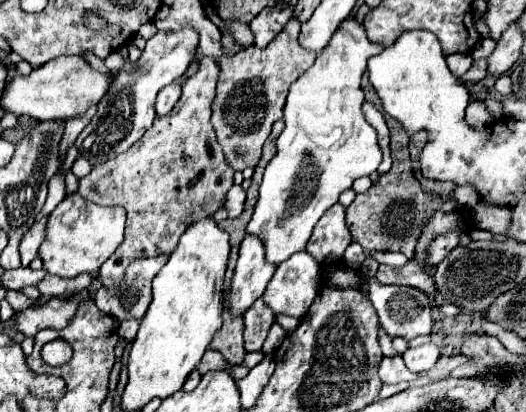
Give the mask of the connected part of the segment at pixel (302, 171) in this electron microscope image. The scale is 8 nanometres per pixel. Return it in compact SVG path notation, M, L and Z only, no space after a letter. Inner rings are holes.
M348 16L340 28L336 30L332 42L328 48L324 48L314 66L308 68L296 84L290 86L290 94L284 106L284 122L286 128L276 140L276 156L268 162L262 184L260 184L260 198L254 208L254 216L248 222L248 234L256 234L266 248L266 258L272 264L280 264L288 260L292 254L304 250L312 228L320 220L320 216L338 202L340 192L348 190L352 182L360 176L368 176L376 172L382 152L378 146L378 134L376 130L364 120L362 104L364 104L364 90L360 86L362 74L366 72L368 58L374 54L380 54L384 46L380 42L372 42L366 34L366 28L362 22L358 22L352 16Z

